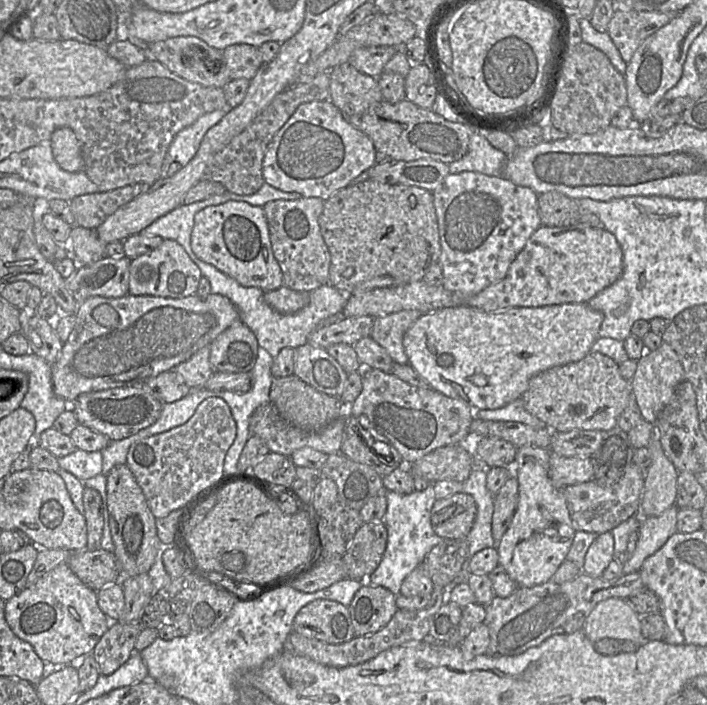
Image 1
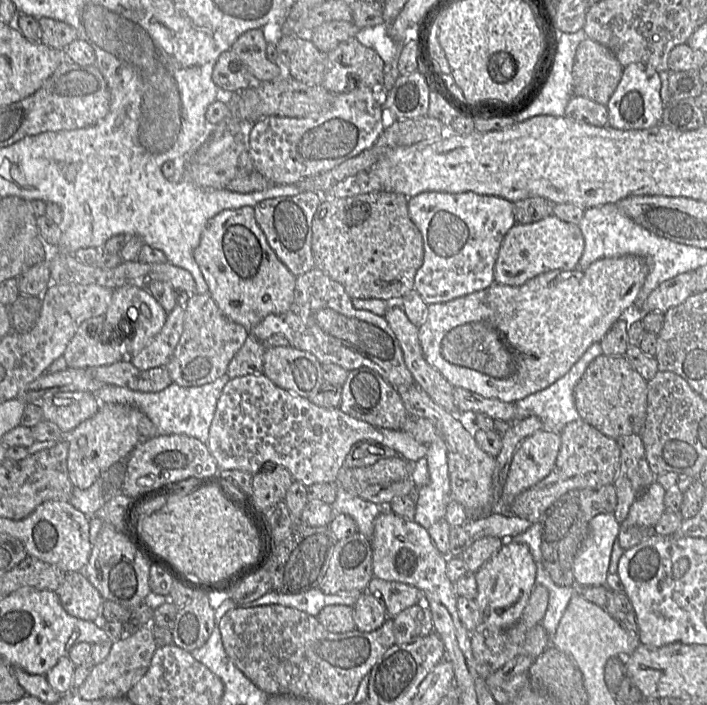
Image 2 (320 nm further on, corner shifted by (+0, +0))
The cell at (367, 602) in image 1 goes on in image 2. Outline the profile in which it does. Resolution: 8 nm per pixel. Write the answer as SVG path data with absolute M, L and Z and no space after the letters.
M363 592L360 595L353 609L356 629L362 632L378 629L387 619L384 601L369 592Z

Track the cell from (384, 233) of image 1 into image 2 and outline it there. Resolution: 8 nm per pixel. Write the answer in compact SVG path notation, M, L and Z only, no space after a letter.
M385 190L346 198L323 198L312 220L312 253L315 267L327 274L334 281L340 283L352 299L381 299L385 301L400 301L409 291L414 290L414 278L424 259L422 235L410 218L408 197Z

